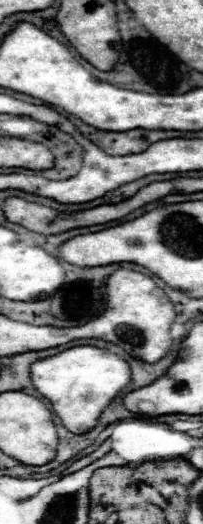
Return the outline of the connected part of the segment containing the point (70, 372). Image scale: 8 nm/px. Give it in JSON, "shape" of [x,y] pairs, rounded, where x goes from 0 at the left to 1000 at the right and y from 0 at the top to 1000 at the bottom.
{"shape":[[[384,658],[187,685],[148,700],[148,719],[167,742],[276,777],[276,792],[315,815],[355,826],[424,826],[473,811],[512,777],[640,731],[640,697],[532,666]]]}

